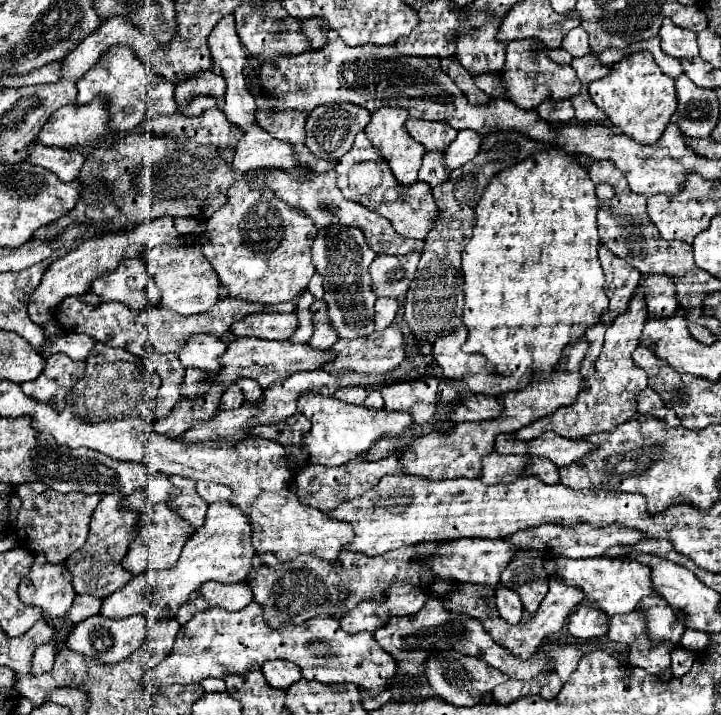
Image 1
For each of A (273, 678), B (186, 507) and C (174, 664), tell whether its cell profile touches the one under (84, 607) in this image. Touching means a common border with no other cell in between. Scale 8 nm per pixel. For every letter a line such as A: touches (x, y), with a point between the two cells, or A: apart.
A: apart
B: apart
C: apart

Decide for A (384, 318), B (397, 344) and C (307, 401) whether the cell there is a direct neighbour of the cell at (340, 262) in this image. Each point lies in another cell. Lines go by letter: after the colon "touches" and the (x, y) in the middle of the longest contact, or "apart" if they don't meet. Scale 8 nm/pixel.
A: touches (374, 314)
B: touches (357, 337)
C: apart

